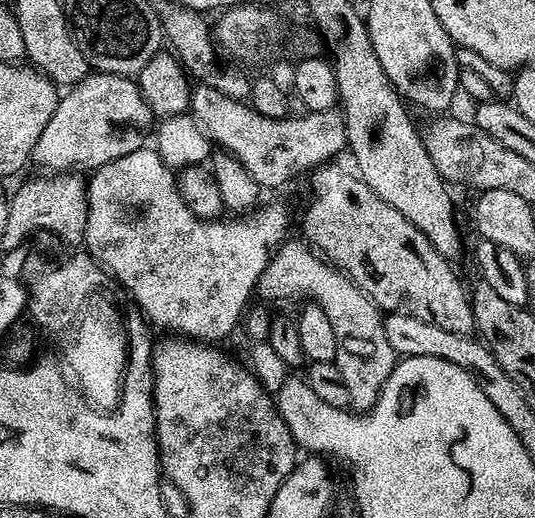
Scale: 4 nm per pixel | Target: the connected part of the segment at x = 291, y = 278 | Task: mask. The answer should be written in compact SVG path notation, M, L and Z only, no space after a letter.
M285 241L280 244L268 262L268 267L261 273L256 283L256 291L264 299L302 299L301 301L311 301L322 309L337 338L334 368L336 367L341 381L344 382L344 391L348 394L349 401L352 402L351 410L356 413L370 411L378 401L384 382L390 377L390 373L398 362L398 354L387 341L384 332L385 316L376 306L375 301L366 293L362 293L362 289L358 289L358 285L351 283L341 271L337 271L331 263L321 258L313 248L308 246L307 242L299 242Z

